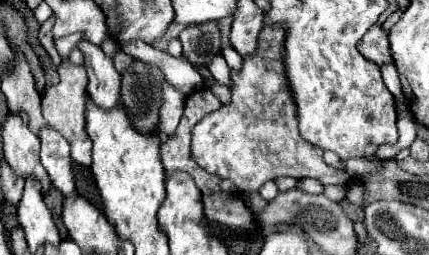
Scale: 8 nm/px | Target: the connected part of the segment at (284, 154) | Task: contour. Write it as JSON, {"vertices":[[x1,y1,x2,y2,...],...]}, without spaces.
{"vertices":[[263,30,257,40,257,50,253,54,243,56,241,70,231,70,231,102,205,116,193,128,191,154,201,168,205,168,207,172,219,178,229,178,231,182,235,182,235,186,241,192,257,192,261,184,265,184,267,180,275,180,279,176,291,176,297,180,315,178,321,184,341,184,341,186,349,182,347,172,327,166,323,162,323,150,305,142,299,134,295,106,283,76,281,30]]}

